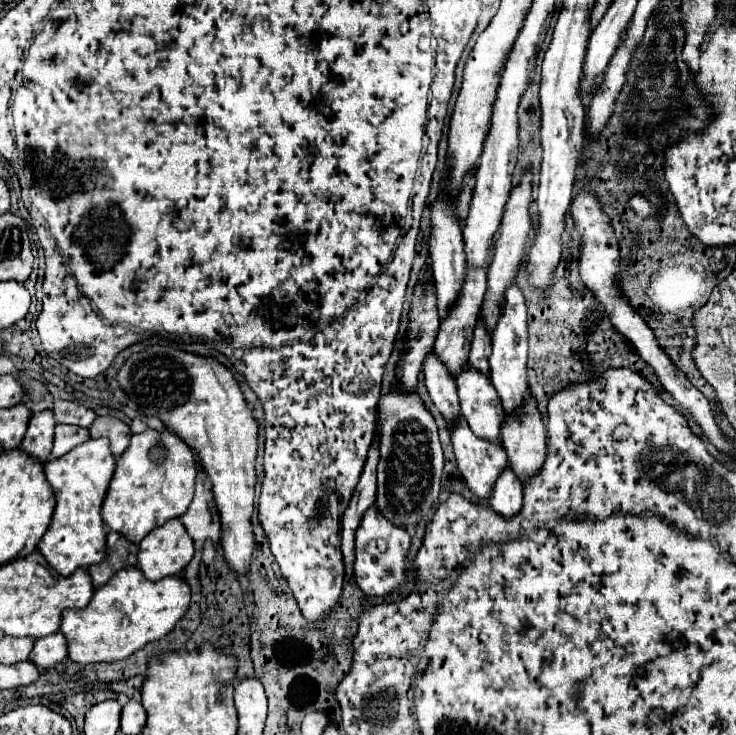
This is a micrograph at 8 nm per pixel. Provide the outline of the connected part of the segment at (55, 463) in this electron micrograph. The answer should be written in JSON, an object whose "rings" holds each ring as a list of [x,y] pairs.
{"rings":[[[108,438],[86,440],[62,458],[52,458],[44,464],[46,478],[56,494],[56,510],[48,532],[42,536],[38,550],[46,562],[62,576],[72,574],[76,568],[88,568],[104,560],[106,554],[106,524],[100,516],[102,502],[116,468],[114,454],[110,452]]]}

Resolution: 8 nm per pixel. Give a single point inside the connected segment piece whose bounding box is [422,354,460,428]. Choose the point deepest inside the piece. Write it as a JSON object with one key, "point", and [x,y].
{"point":[442,388]}

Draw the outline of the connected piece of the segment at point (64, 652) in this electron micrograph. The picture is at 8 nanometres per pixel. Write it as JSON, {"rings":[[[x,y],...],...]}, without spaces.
{"rings":[[[56,632],[52,636],[38,638],[34,644],[34,650],[30,654],[30,660],[40,668],[52,668],[58,662],[64,662],[68,658],[68,644],[62,632]]]}

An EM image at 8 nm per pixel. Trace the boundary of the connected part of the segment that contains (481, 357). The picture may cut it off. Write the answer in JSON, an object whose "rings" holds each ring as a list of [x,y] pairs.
{"rings":[[[480,322],[476,324],[474,330],[474,340],[472,340],[472,350],[470,350],[470,366],[476,368],[482,376],[490,376],[488,374],[488,354],[492,352],[490,346],[490,338],[488,334],[484,334],[484,328],[480,326]]]}

